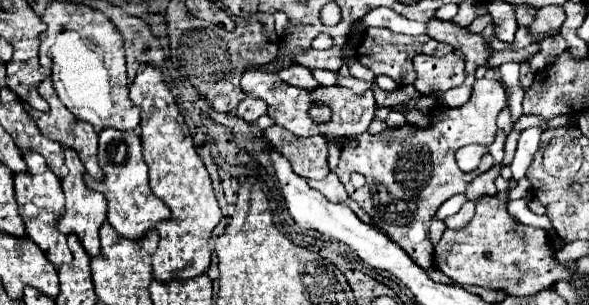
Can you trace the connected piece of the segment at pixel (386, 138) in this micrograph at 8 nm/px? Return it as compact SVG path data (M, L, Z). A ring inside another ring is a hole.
M476 79L474 81L474 89L472 89L472 97L470 101L460 107L460 109L450 109L450 107L440 107L440 109L434 109L434 113L438 113L438 123L432 123L430 129L418 129L414 125L404 125L404 127L398 127L398 129L386 129L382 131L380 135L368 135L368 133L362 133L358 135L358 147L344 147L342 149L342 155L340 155L340 163L338 163L338 169L336 169L336 175L338 179L344 183L348 195L368 213L372 215L372 219L376 221L378 227L382 227L380 231L384 235L388 235L394 243L398 243L412 259L416 265L420 265L422 269L428 269L432 267L432 243L428 239L428 227L430 227L430 221L436 213L436 209L446 201L450 199L452 195L458 195L458 193L464 193L466 187L470 185L470 181L482 173L486 173L492 165L494 165L494 159L490 153L486 153L482 157L482 163L470 171L470 173L464 173L456 167L456 161L454 161L454 151L462 145L470 145L470 143L478 143L478 145L490 145L496 137L496 117L498 113L504 109L504 87L496 81L496 79ZM350 173L362 173L366 177L366 185L362 189L354 189L350 185Z

